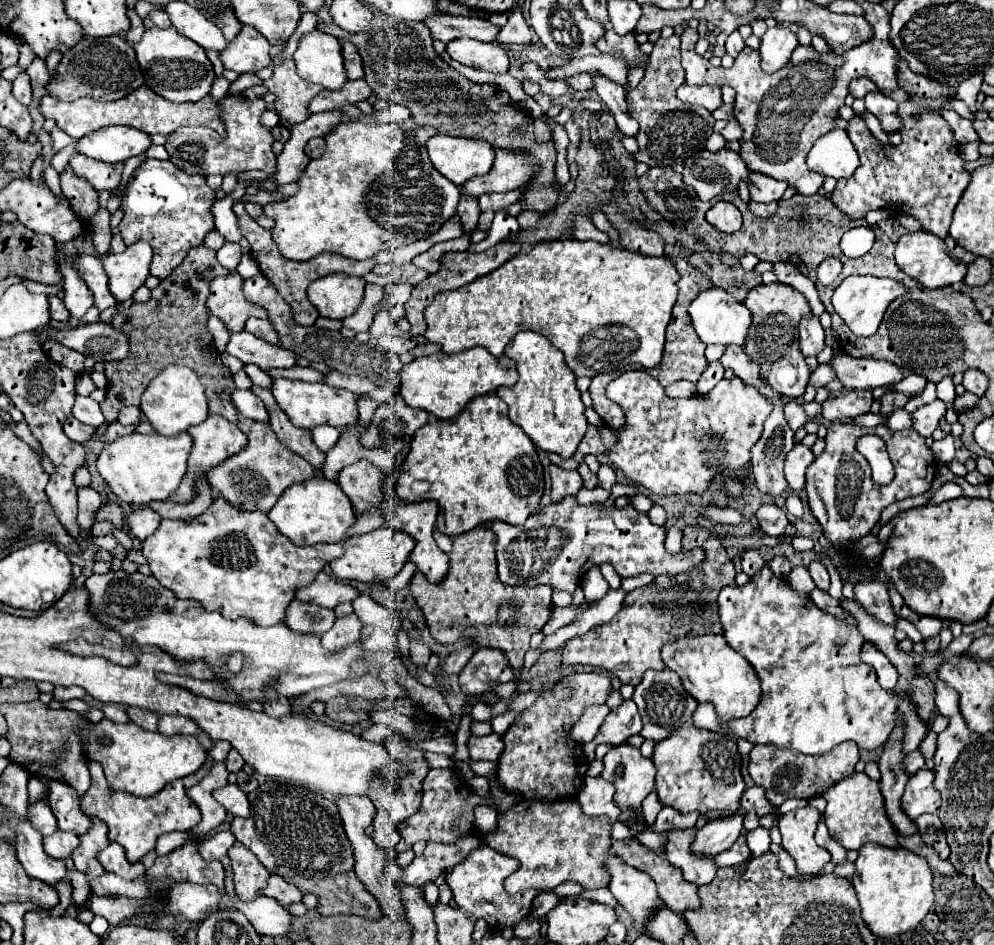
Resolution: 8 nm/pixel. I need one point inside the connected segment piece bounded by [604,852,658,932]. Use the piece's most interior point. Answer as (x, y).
(635, 890)

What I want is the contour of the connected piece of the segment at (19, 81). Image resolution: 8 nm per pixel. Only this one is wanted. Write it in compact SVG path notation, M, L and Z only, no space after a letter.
M22 72L22 74L14 80L12 94L16 96L18 102L22 102L22 104L26 104L26 106L32 102L32 86L30 86L30 78L28 78L26 72Z

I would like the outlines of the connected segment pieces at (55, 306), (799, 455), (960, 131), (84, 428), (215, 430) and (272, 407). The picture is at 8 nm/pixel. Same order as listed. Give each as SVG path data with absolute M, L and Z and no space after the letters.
M48 296L48 302L50 302L50 318L56 322L66 322L70 314L68 314L64 302L58 296Z
M798 444L786 458L784 462L784 474L786 474L786 480L792 488L792 492L800 494L804 490L804 474L806 474L806 468L810 466L810 462L814 460L814 452L802 444Z
M946 108L940 110L940 114L950 122L952 130L954 130L954 134L956 134L956 140L958 140L960 144L968 144L968 142L978 140L978 134L976 134L974 128L972 128L972 120L962 118L962 116L956 114L954 110L946 110Z
M70 416L70 418L66 420L66 424L64 424L64 432L66 432L66 436L68 436L70 440L82 444L82 442L86 442L86 440L92 438L92 434L96 432L96 428L94 428L94 426L88 426L88 424L82 424L82 422L78 422L74 416Z
M208 416L206 422L198 424L198 426L192 426L188 430L188 434L194 438L194 446L192 446L192 454L188 458L188 472L186 476L182 478L182 484L180 484L180 490L176 490L176 494L169 498L169 501L174 502L174 504L188 504L194 500L196 496L196 478L204 478L206 480L206 474L208 470L216 468L220 462L224 462L226 458L238 454L240 450L246 448L248 444L248 438L238 430L236 424L232 422L226 422L222 416Z
M252 384L250 390L264 402L264 406L270 414L270 426L276 432L276 436L280 438L280 442L284 442L284 446L290 446L290 450L294 450L302 458L308 458L308 462L312 462L312 466L316 466L316 470L320 470L320 466L324 464L324 452L316 450L310 432L306 428L298 428L290 422L290 418L276 404L276 400L272 398L268 388Z

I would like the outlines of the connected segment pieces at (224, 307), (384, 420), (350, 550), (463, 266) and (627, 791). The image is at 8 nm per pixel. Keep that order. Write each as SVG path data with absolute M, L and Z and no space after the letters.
M230 272L226 276L214 278L210 284L210 296L208 296L208 310L216 314L230 332L240 332L250 316L268 318L268 312L244 296L242 290L242 276L238 272Z
M398 398L390 404L380 404L372 424L360 434L360 444L368 450L382 448L396 456L406 450L412 442L414 432L428 422L428 412L420 408L410 408Z
M378 528L368 534L350 536L344 542L344 554L330 562L330 570L340 580L358 580L358 582L384 582L402 570L408 562L410 552L414 550L414 538L392 528Z
M500 242L500 244L488 248L486 252L480 252L480 254L472 254L472 252L448 252L448 254L444 254L444 256L442 256L444 266L442 266L436 274L428 276L428 278L424 278L420 284L416 284L414 290L412 290L410 300L404 304L404 308L406 308L406 318L408 318L408 322L412 324L412 326L410 326L410 334L412 334L412 336L422 336L422 334L424 334L424 330L426 330L426 320L424 320L422 312L424 312L424 308L432 302L434 294L438 294L438 292L442 292L442 290L456 290L456 288L460 288L460 286L464 286L464 284L470 284L472 280L476 280L476 278L480 278L480 276L484 276L484 274L488 274L488 272L500 268L506 260L510 260L510 258L516 256L518 252L520 252L520 246Z
M628 742L612 746L602 762L602 778L616 786L614 800L622 810L620 822L626 822L628 808L634 806L640 810L642 800L654 790L656 768L650 758L640 754L640 748L630 746Z

